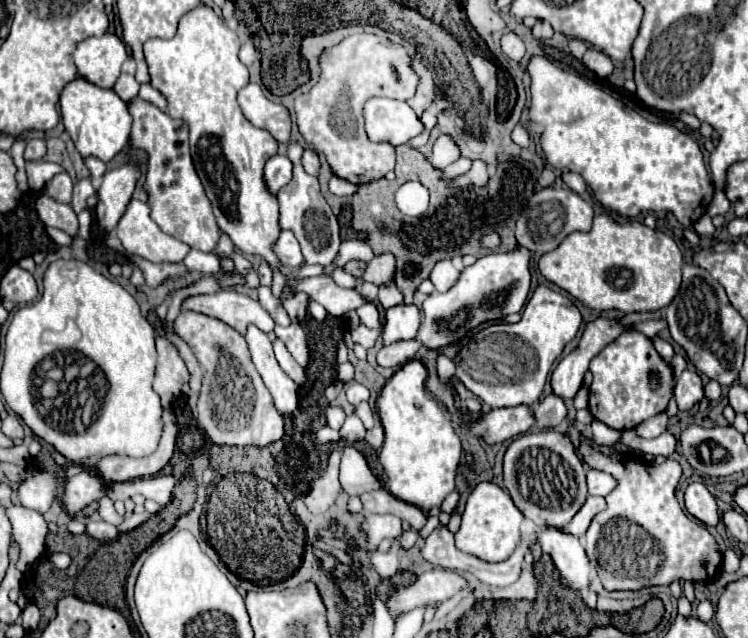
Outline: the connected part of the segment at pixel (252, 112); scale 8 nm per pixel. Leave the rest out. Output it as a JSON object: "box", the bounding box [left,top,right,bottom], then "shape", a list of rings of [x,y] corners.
{"box":[237,83,291,143],"shape":[[[255,83],[245,85],[239,91],[237,97],[243,115],[259,129],[269,131],[279,143],[287,143],[289,141],[289,133],[291,133],[291,121],[289,121],[289,113],[283,105],[277,105],[273,101],[269,101],[261,87]]]}

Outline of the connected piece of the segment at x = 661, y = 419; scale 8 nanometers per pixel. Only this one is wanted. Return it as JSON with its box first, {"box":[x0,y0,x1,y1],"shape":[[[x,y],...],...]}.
{"box":[635,413,667,439],"shape":[[[659,413],[659,415],[655,415],[654,417],[645,419],[641,425],[635,427],[637,435],[641,435],[645,439],[651,439],[660,435],[660,429],[665,429],[665,425],[667,425],[667,415],[665,413]]]}

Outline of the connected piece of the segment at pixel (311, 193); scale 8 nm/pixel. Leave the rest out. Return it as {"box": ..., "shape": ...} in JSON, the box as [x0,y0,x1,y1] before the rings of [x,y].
{"box":[277,141,342,267],"shape":[[[291,141],[287,147],[287,157],[293,161],[295,167],[293,167],[291,183],[287,183],[277,195],[277,199],[279,199],[279,225],[281,225],[281,229],[293,231],[293,235],[297,237],[297,241],[301,245],[303,259],[307,265],[331,267],[333,259],[339,253],[339,245],[342,243],[342,239],[339,239],[339,223],[319,191],[317,177],[307,175],[305,169],[301,167],[301,155],[303,155],[303,147],[297,141]]]}

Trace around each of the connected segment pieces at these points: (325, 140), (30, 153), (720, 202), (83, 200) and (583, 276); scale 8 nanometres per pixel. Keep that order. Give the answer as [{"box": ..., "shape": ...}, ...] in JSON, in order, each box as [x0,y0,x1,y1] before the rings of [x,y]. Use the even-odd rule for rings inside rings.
[{"box":[295,33,397,185],"shape":[[[370,33],[351,35],[339,45],[325,50],[319,58],[321,79],[305,95],[295,99],[297,125],[305,141],[327,157],[333,173],[349,183],[361,185],[385,177],[395,167],[393,145],[373,143],[363,129],[363,105],[371,97],[381,97],[381,87],[397,87],[393,65],[397,61],[397,45],[385,37]]]},{"box":[25,139,45,161],"shape":[[[29,139],[25,145],[25,159],[37,161],[45,155],[45,141],[43,139]]]},{"box":[707,191,731,217],"shape":[[[715,191],[715,197],[713,197],[707,213],[709,213],[711,217],[715,217],[715,215],[725,215],[725,213],[729,211],[729,205],[731,205],[731,203],[729,203],[727,195],[725,195],[723,191]]]},{"box":[71,177,95,213],"shape":[[[91,177],[79,179],[79,181],[75,183],[75,189],[73,189],[73,203],[71,203],[73,211],[75,211],[75,213],[83,211],[83,209],[87,207],[87,199],[89,199],[91,195],[95,195],[95,187],[93,187],[93,183],[91,183]]]},{"box":[539,215,681,311],"shape":[[[597,215],[591,231],[571,233],[557,249],[545,253],[539,261],[545,279],[595,311],[665,309],[679,291],[681,265],[681,251],[669,235],[649,229],[639,221],[617,223],[609,215]]]}]

